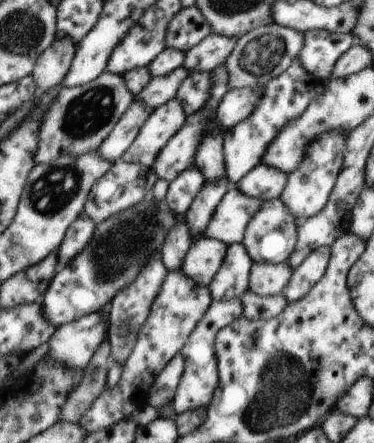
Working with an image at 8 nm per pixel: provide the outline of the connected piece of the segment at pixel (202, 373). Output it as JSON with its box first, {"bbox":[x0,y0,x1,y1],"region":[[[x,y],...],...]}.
{"bbox":[172,298,243,415],"region":[[[240,298],[231,300],[213,301],[203,318],[198,322],[195,330],[187,338],[185,346],[180,350],[185,359],[184,373],[172,398],[172,410],[175,415],[195,409],[206,409],[212,403],[214,390],[219,384],[218,366],[214,344],[219,330],[229,326],[236,318],[242,315],[243,307]]]}

